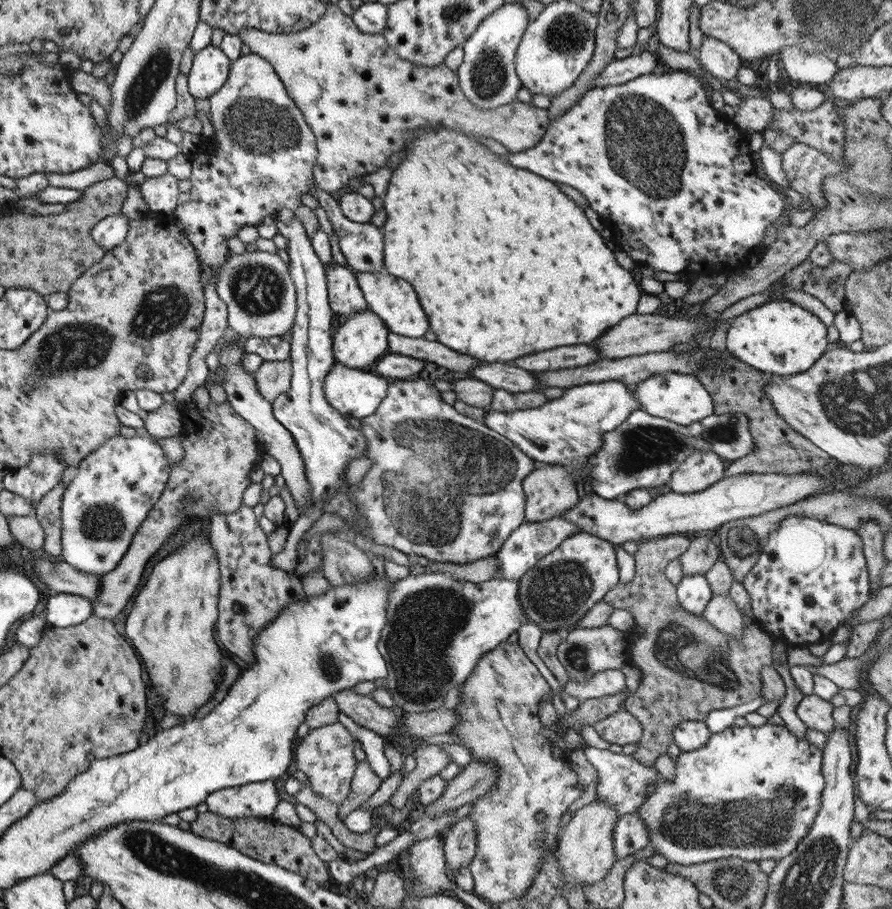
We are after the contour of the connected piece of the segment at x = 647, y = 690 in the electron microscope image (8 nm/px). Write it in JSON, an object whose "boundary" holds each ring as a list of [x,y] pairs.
{"boundary":[[[684,534],[666,535],[639,542],[637,553],[633,555],[637,576],[629,584],[619,582],[614,588],[610,588],[603,599],[614,609],[627,610],[634,617],[635,626],[629,630],[624,664],[635,663],[642,676],[638,689],[626,698],[622,708],[641,722],[643,736],[636,743],[638,751],[632,756],[646,766],[654,765],[659,756],[669,752],[668,748],[675,743],[673,732],[681,722],[705,721],[710,711],[738,706],[761,696],[762,669],[773,664],[772,638],[756,624],[744,626],[741,630],[741,641],[737,641],[712,626],[703,615],[695,615],[680,606],[676,586],[670,583],[665,570],[670,562],[679,558],[690,543],[690,539]]]}

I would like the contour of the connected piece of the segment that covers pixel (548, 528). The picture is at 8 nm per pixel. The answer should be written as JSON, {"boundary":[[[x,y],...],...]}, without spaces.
{"boundary":[[[562,517],[552,518],[552,520],[544,520],[536,524],[528,524],[524,522],[515,532],[503,542],[503,546],[495,552],[499,562],[499,571],[502,579],[520,581],[525,572],[528,572],[539,560],[542,560],[547,554],[550,554],[555,548],[576,533],[582,533],[572,521],[566,521]]]}

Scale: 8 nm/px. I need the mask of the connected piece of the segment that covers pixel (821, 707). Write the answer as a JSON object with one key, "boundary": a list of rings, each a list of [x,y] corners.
{"boundary":[[[812,693],[803,696],[795,711],[807,728],[813,728],[826,734],[835,728],[833,709],[834,706],[830,701]]]}

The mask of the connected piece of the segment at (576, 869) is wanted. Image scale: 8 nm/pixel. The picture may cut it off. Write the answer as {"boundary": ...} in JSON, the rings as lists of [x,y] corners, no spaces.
{"boundary":[[[598,798],[573,814],[560,834],[558,845],[557,862],[561,866],[565,885],[593,885],[610,872],[616,859],[613,836],[618,819],[617,810]]]}

